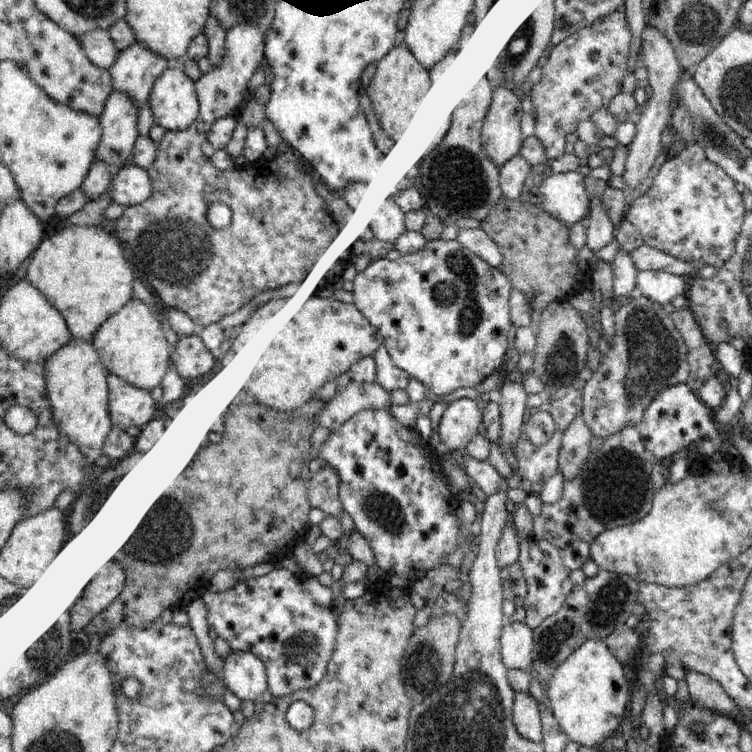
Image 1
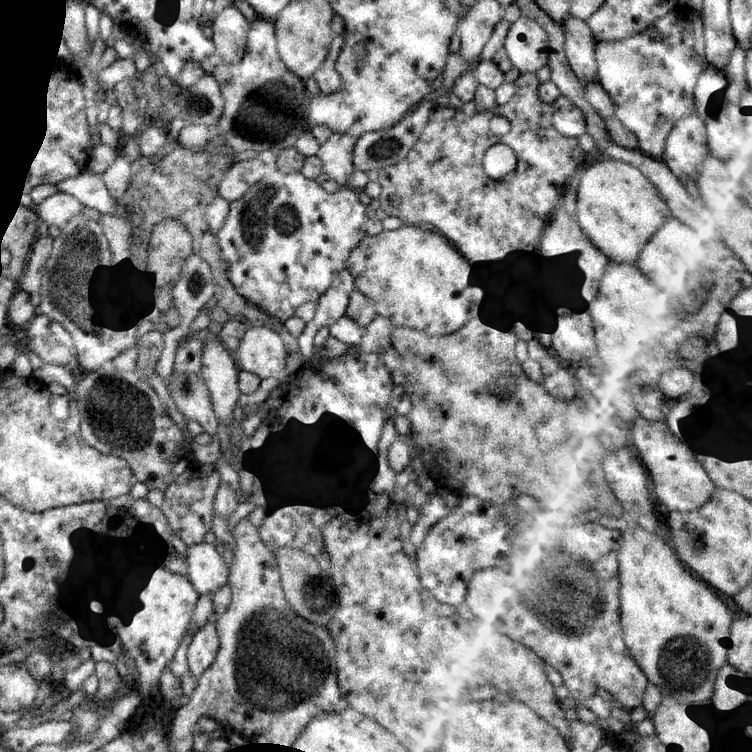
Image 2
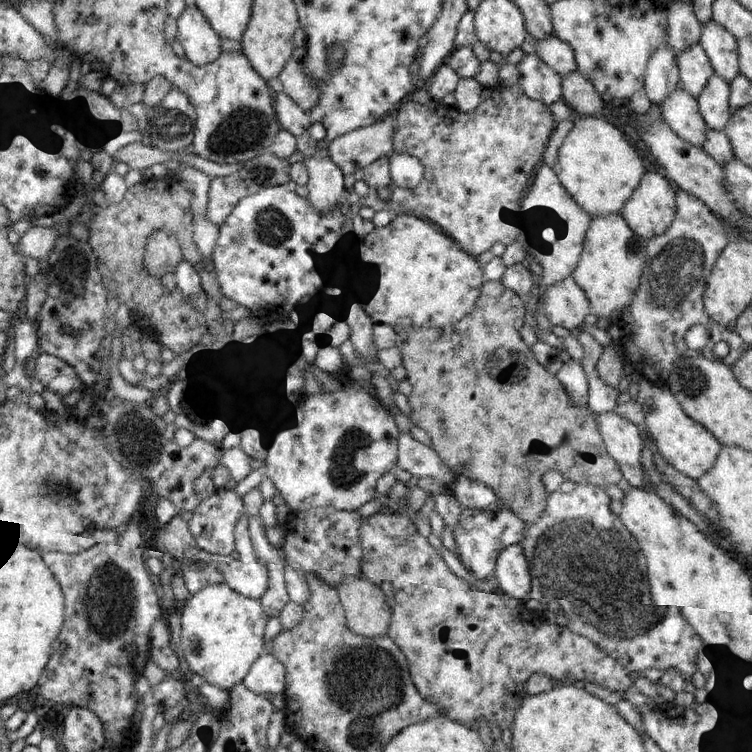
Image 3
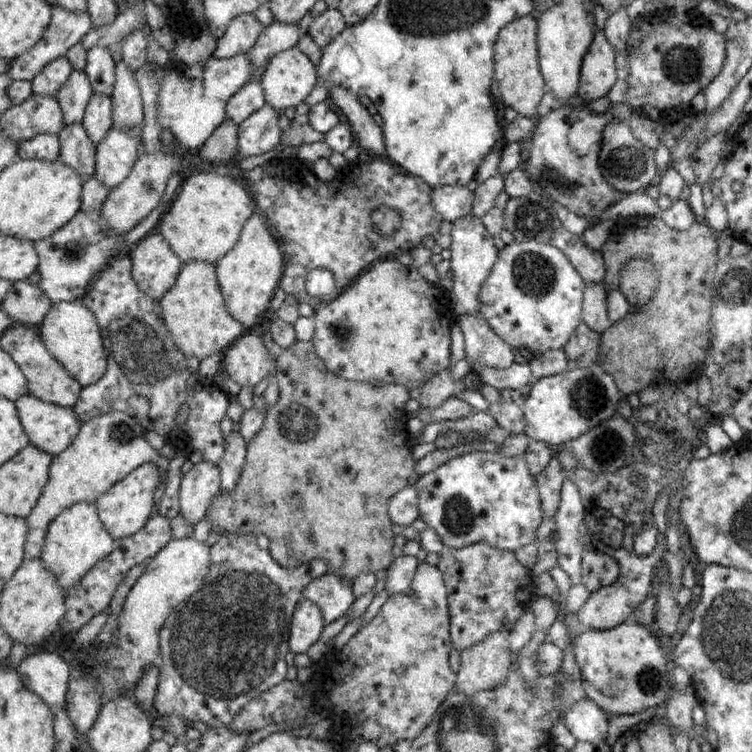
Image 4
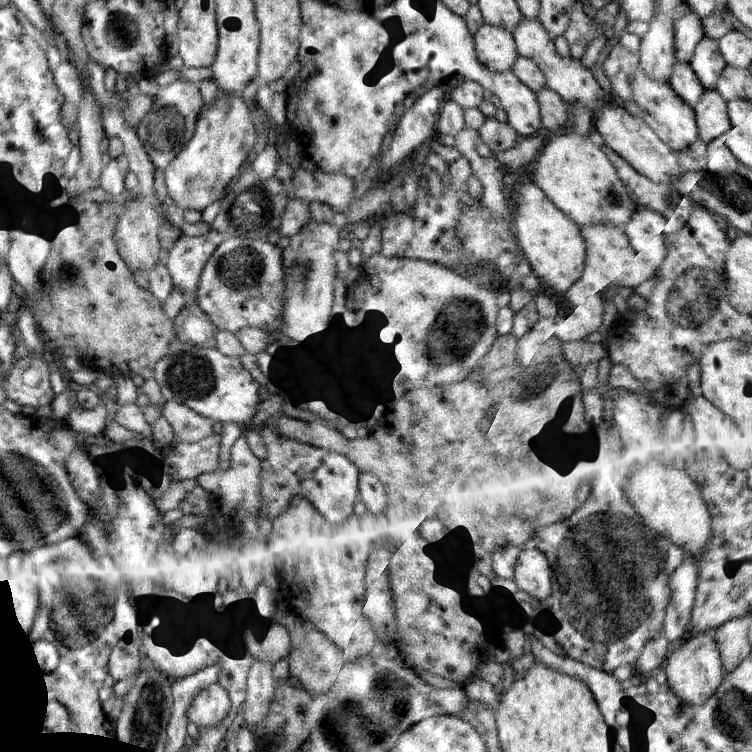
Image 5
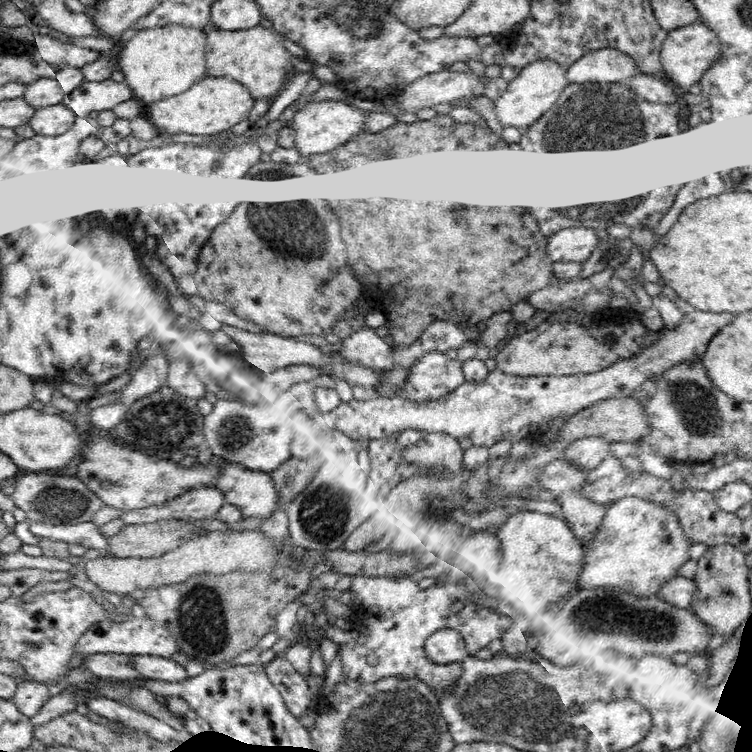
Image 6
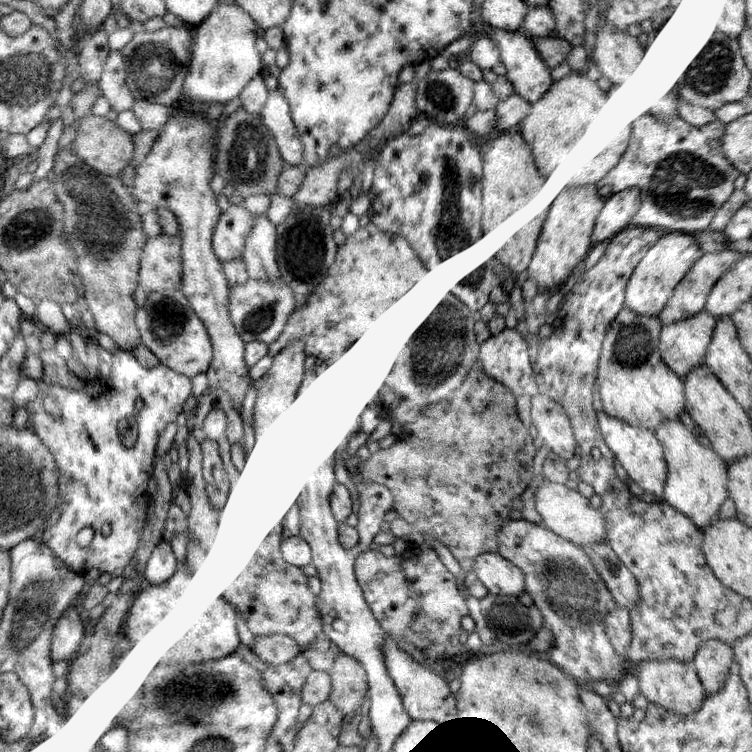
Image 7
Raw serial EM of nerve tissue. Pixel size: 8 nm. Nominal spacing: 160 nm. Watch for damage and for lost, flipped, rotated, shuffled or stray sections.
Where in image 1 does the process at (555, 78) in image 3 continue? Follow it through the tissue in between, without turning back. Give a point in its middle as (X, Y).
(132, 184)

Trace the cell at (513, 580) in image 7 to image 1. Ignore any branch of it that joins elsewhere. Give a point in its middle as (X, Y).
(244, 676)

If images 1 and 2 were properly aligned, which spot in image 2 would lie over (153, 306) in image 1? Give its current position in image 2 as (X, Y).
(557, 244)

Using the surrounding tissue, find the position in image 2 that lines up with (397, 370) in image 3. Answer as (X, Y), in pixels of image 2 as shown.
(391, 375)

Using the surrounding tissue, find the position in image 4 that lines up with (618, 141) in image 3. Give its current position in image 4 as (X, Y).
(178, 204)

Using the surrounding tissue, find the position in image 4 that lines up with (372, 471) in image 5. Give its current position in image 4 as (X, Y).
(412, 485)

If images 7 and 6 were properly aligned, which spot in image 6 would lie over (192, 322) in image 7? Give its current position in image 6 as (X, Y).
(327, 483)

